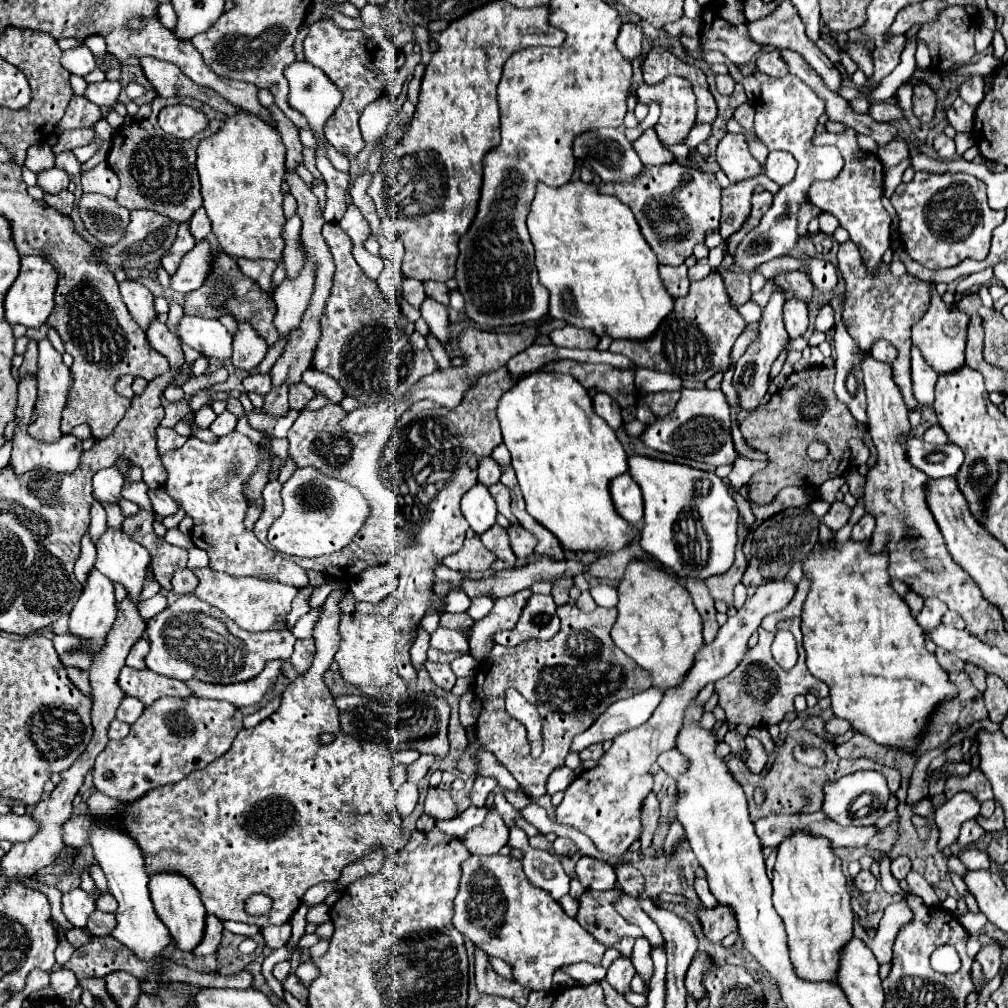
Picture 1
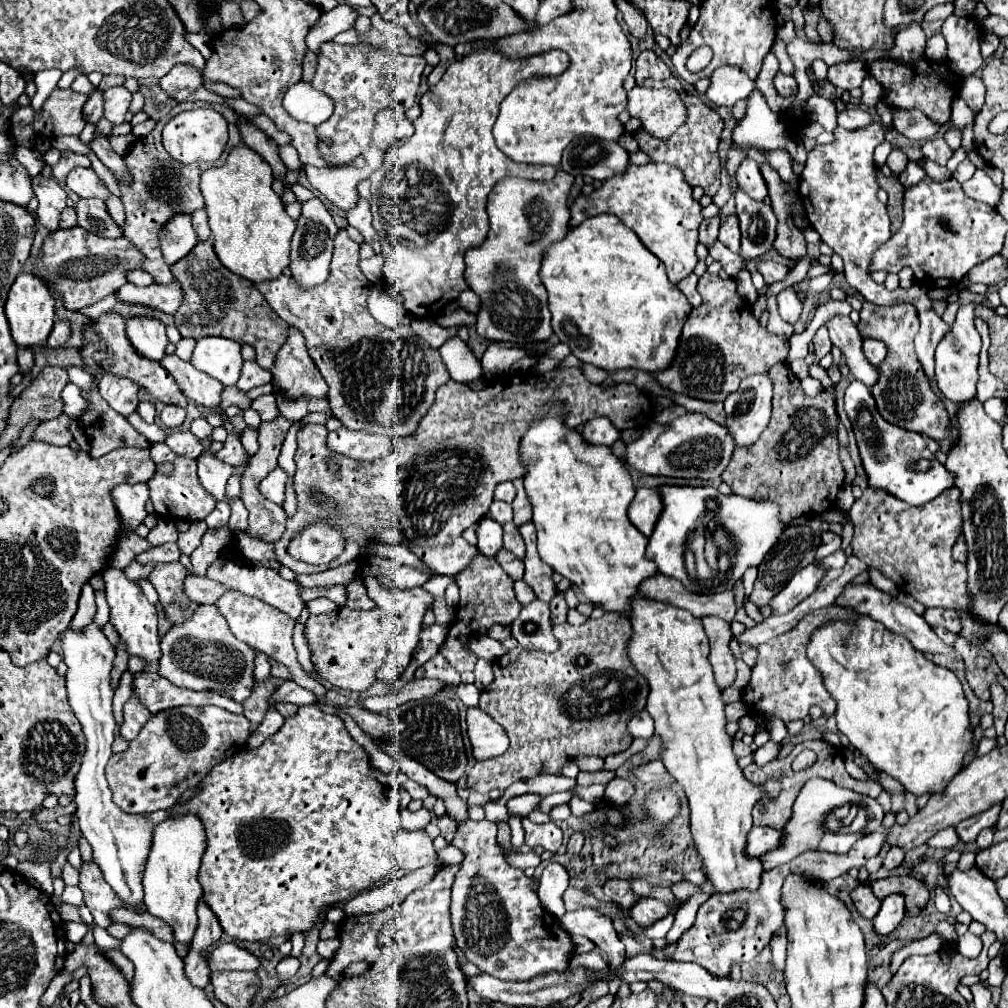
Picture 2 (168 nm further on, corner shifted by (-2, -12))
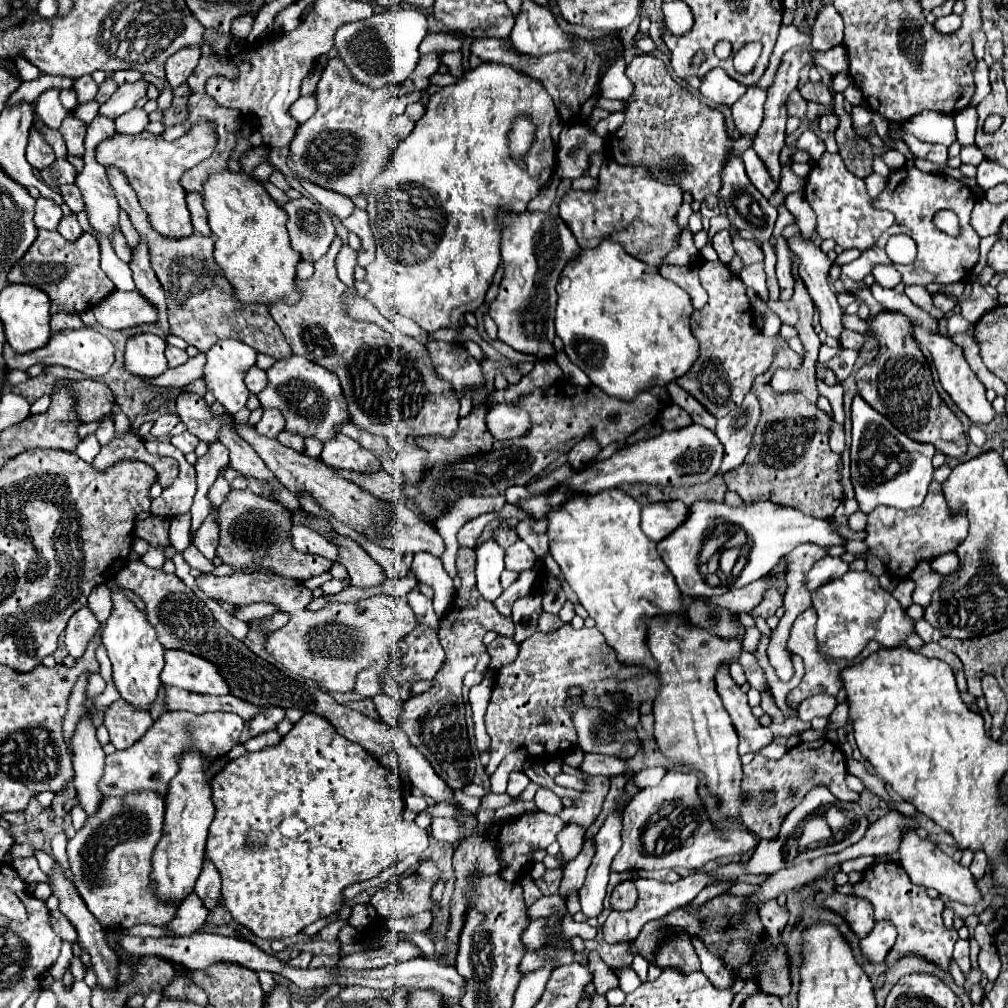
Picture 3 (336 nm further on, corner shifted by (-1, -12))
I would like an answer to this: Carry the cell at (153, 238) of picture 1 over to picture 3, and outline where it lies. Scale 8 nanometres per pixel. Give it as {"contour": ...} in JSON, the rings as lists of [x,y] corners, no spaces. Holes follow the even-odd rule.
{"contour":[[[38,230],[38,238],[34,240],[26,256],[12,266],[8,280],[18,284],[32,284],[44,290],[50,296],[52,314],[64,312],[64,310],[80,314],[88,308],[94,308],[94,304],[98,304],[110,294],[110,280],[100,268],[98,240],[86,232],[78,240],[70,242],[70,240],[64,240],[56,230],[54,232]]]}

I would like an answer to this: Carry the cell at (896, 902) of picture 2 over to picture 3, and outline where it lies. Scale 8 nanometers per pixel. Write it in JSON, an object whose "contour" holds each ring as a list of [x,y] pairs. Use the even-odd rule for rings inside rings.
{"contour":[[[882,920],[876,922],[870,934],[860,940],[860,948],[868,960],[882,962],[888,956],[890,948],[894,946],[894,940],[896,940],[894,924],[890,924],[890,920]]]}

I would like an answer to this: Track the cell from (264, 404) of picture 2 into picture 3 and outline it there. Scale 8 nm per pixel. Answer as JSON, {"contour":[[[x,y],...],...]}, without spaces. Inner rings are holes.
{"contour":[[[270,408],[270,410],[264,410],[264,416],[262,420],[256,424],[256,430],[258,434],[264,434],[268,438],[276,438],[276,434],[284,428],[284,420],[282,420],[282,412],[278,412],[278,408]]]}

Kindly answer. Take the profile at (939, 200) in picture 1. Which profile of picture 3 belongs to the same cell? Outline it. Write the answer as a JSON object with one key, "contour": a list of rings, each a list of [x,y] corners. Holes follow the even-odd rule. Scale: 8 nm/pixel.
{"contour":[[[918,168],[892,170],[892,174],[888,176],[888,184],[886,184],[884,192],[878,198],[874,198],[872,204],[876,208],[892,212],[896,216],[896,222],[886,234],[882,234],[878,238],[874,248],[866,250],[858,260],[854,260],[850,264],[844,264],[842,274],[856,280],[856,282],[862,282],[868,274],[872,274],[874,266],[878,266],[878,264],[890,266],[892,262],[888,260],[888,256],[884,252],[886,240],[892,234],[908,234],[910,238],[914,238],[914,242],[918,246],[918,256],[916,256],[916,262],[910,264],[910,266],[894,264],[894,268],[902,274],[904,284],[920,284],[920,286],[926,286],[930,282],[950,284],[950,282],[958,282],[958,280],[966,278],[970,274],[970,270],[980,260],[980,252],[978,252],[980,238],[974,232],[974,228],[968,224],[970,212],[974,208],[974,200],[976,200],[976,194],[964,182],[960,182],[956,178],[950,178],[950,176],[944,176],[944,174],[926,174]],[[940,208],[942,210],[946,208],[946,210],[952,210],[952,212],[958,214],[958,218],[960,218],[960,238],[950,238],[948,234],[940,232],[936,226],[932,226],[932,216]]]}

